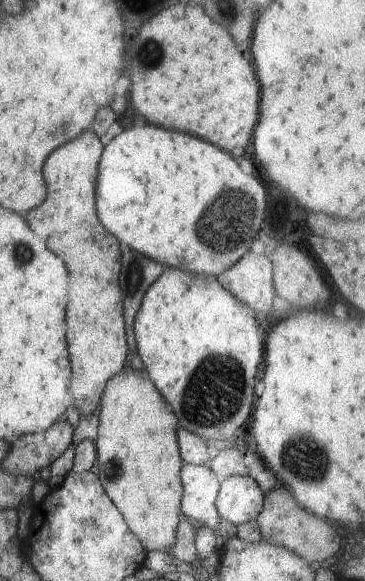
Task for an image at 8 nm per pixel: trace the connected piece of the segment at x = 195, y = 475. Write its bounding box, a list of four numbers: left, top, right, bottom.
[179,464,224,550]

